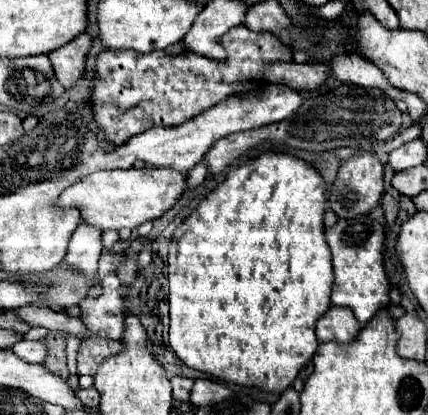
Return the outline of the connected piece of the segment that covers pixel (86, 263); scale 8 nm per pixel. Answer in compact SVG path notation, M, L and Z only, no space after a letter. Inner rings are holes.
M82 222L76 228L76 232L72 234L68 252L64 256L64 264L80 268L82 278L92 284L96 284L96 280L98 280L98 258L102 254L100 236L102 236L100 230L96 230L92 226L84 226L84 222Z

